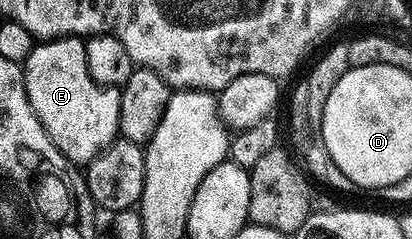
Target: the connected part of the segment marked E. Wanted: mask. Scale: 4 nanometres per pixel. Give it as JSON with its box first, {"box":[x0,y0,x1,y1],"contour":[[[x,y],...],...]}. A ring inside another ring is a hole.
{"box":[24,37,120,166],"contour":[[[60,37],[46,39],[35,44],[34,50],[24,63],[26,94],[34,108],[34,114],[40,119],[46,134],[61,153],[73,161],[75,166],[85,166],[104,147],[108,147],[119,136],[118,120],[120,119],[120,92],[117,88],[98,85],[92,79],[86,62],[86,43],[80,37]]]}

